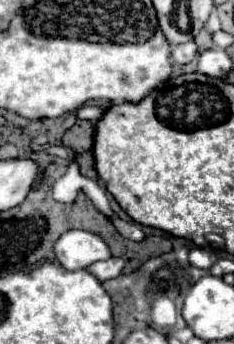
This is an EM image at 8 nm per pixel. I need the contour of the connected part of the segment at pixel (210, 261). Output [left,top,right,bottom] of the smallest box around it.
[188,247,218,269]

